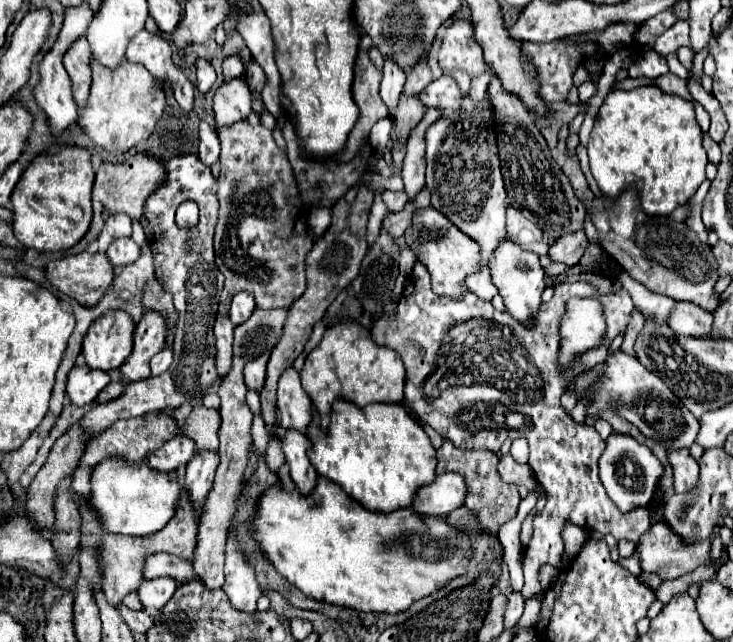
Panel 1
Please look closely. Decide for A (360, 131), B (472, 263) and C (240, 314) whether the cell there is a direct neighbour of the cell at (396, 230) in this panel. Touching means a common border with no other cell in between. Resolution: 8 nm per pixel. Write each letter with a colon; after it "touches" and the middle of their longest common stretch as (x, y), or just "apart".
A: apart
B: touches (411, 221)
C: apart

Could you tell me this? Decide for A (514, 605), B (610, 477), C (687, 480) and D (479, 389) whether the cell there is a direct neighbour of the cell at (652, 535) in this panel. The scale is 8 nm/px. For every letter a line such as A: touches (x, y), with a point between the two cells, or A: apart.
A: apart
B: apart
C: apart
D: touches (643, 532)

